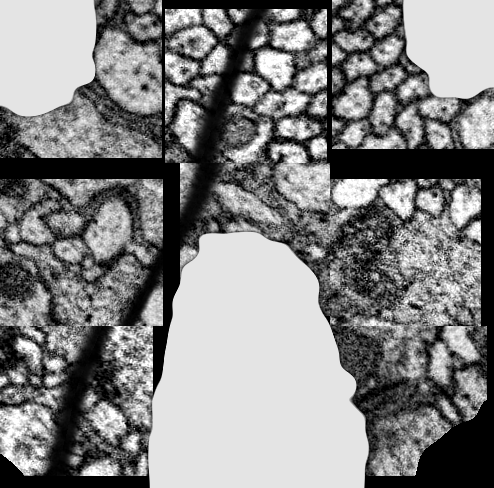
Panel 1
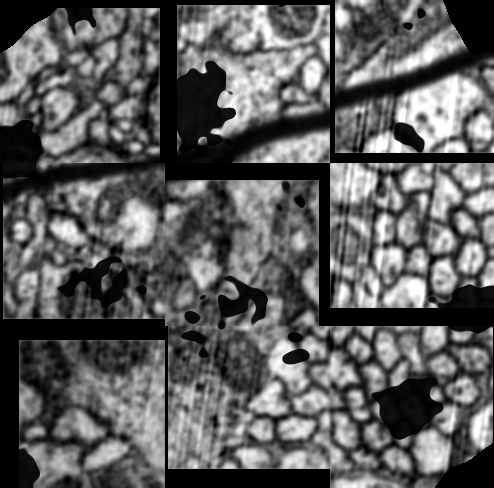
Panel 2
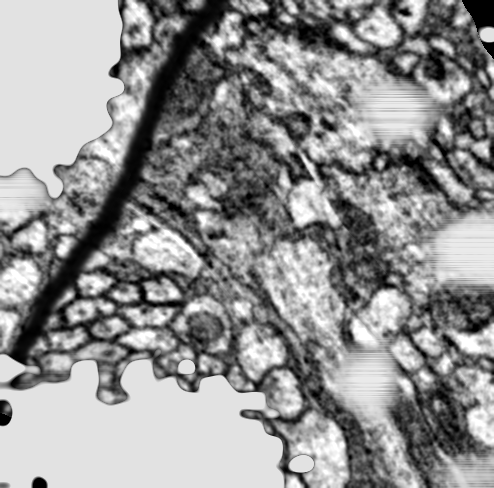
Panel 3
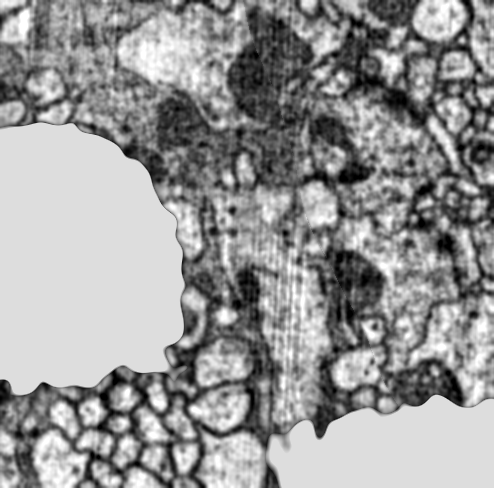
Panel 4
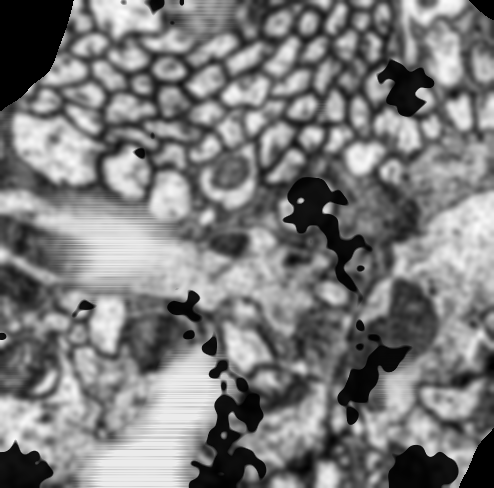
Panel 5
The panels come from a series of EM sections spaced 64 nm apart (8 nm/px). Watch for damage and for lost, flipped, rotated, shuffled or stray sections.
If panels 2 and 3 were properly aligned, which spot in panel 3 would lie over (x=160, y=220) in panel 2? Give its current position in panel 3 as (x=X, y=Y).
(x=263, y=159)

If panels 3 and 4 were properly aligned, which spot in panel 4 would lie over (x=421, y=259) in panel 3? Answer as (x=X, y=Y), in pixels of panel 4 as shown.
(x=408, y=336)

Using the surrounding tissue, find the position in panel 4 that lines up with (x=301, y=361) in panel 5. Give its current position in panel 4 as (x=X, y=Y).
(x=303, y=137)

